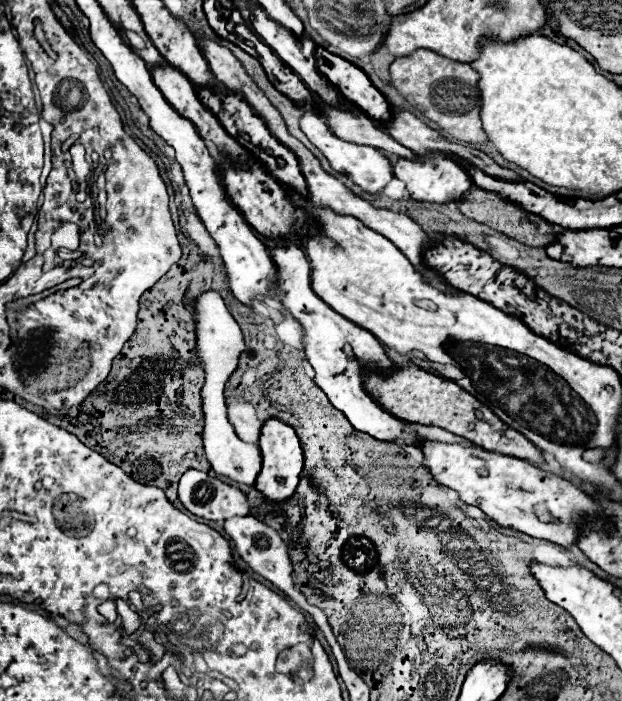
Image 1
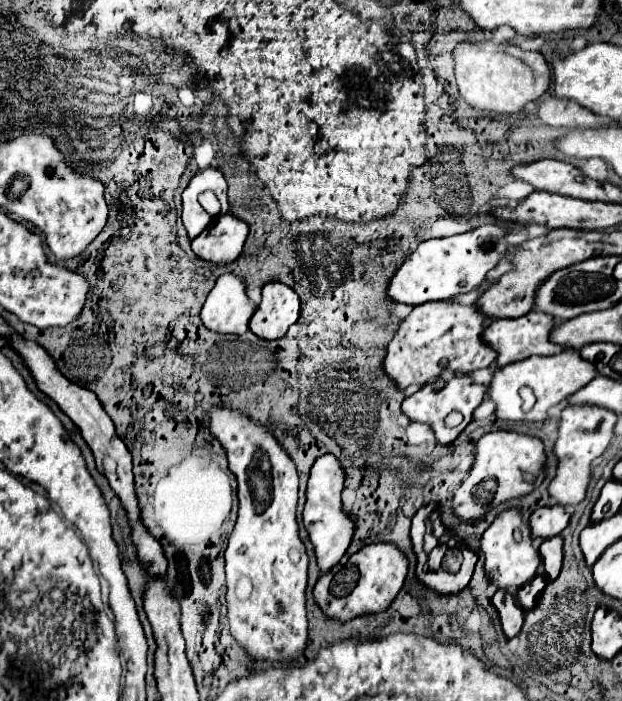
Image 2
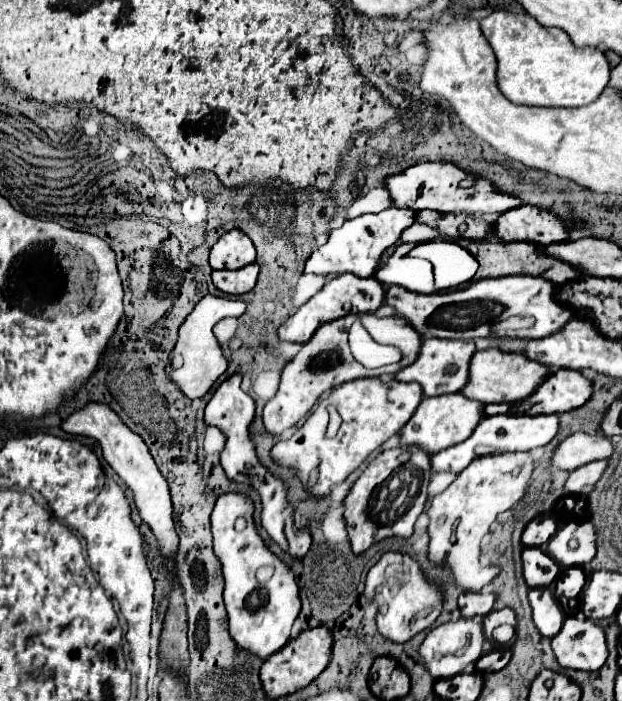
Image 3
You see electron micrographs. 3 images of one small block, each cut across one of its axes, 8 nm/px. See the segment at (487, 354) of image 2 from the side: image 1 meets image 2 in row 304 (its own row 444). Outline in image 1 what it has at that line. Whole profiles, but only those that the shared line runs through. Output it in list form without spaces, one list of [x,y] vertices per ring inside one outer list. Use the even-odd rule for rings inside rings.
[[[422,438],[420,450],[424,454],[424,466],[440,486],[456,490],[460,500],[480,508],[498,524],[510,526],[532,538],[572,546],[578,538],[578,526],[594,520],[600,510],[600,504],[572,482],[520,458],[488,452],[476,444],[464,446],[428,438]]]

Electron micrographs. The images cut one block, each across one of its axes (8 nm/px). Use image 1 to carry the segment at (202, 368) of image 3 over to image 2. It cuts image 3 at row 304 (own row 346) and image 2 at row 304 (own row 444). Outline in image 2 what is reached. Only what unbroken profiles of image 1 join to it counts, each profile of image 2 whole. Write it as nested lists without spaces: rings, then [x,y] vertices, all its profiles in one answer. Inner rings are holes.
[[[224,274],[216,280],[202,306],[202,322],[208,330],[220,334],[244,334],[256,312],[256,304],[246,294],[246,284],[236,274]]]

